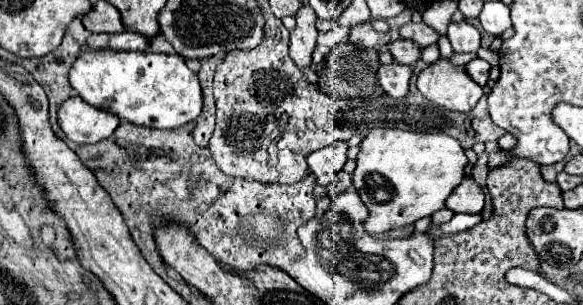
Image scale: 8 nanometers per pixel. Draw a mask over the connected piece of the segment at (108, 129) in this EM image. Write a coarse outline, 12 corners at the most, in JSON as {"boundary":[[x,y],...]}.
{"boundary":[[82,97],[58,109],[58,125],[74,143],[112,135],[118,117],[92,109]]}

